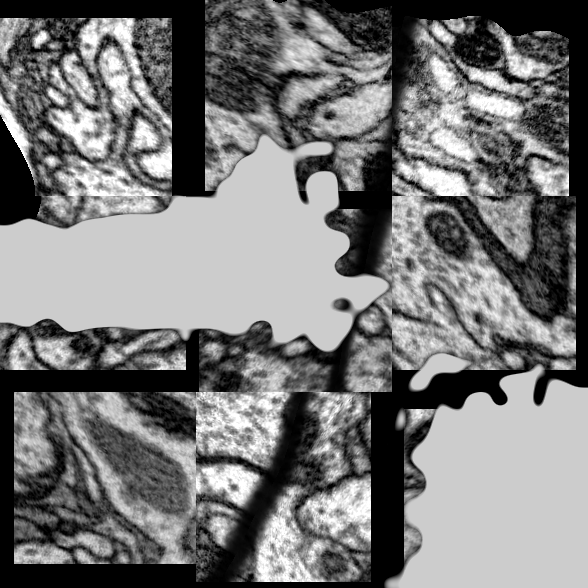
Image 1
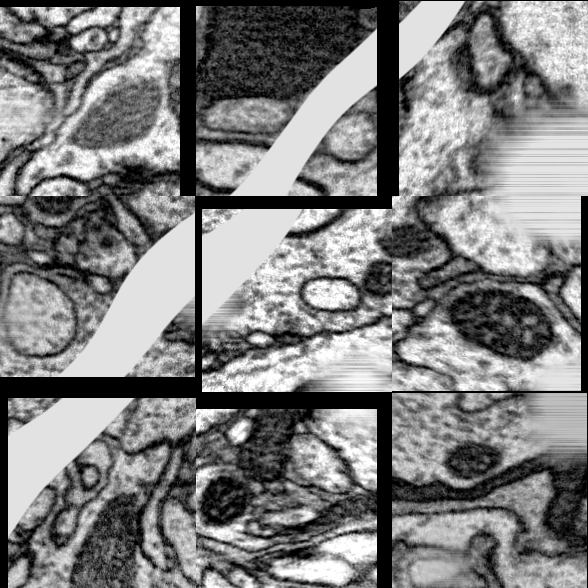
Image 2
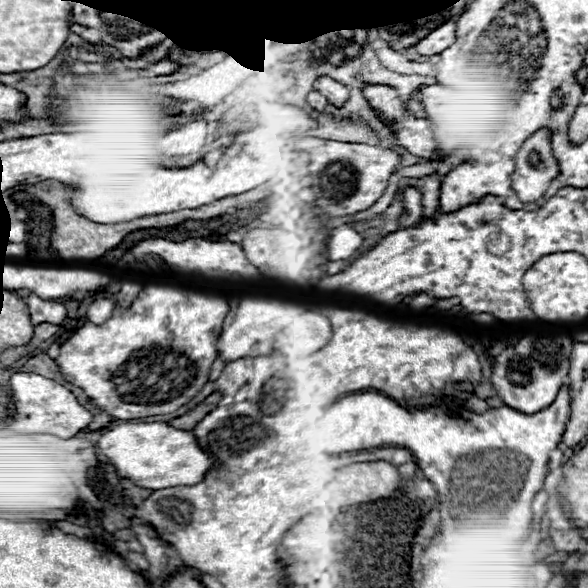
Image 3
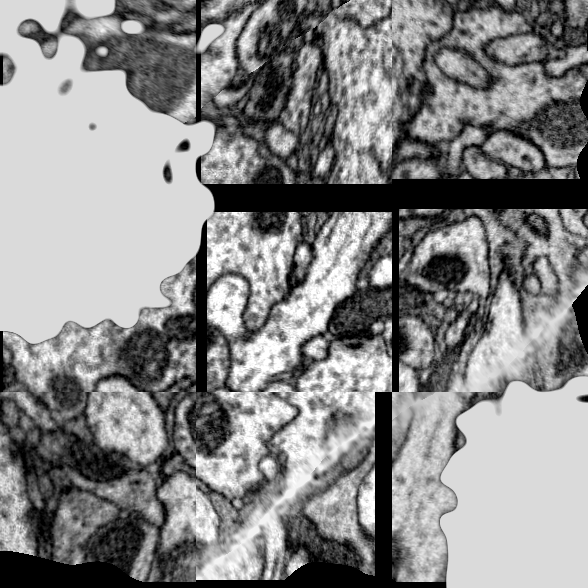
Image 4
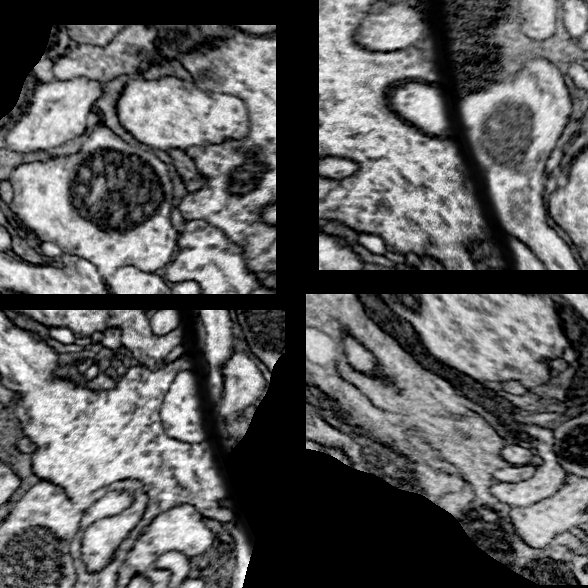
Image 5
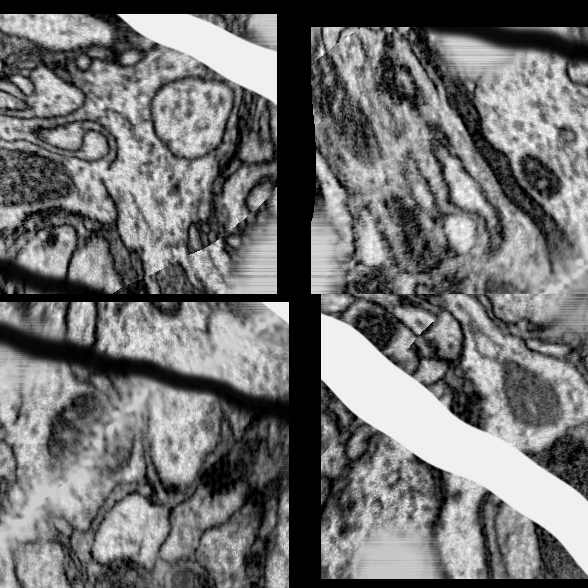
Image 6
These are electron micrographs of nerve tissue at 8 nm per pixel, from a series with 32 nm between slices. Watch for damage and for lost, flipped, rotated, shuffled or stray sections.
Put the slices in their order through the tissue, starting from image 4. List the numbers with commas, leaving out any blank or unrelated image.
4, 3, 2, 1, 6, 5

